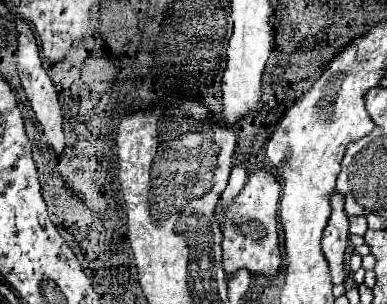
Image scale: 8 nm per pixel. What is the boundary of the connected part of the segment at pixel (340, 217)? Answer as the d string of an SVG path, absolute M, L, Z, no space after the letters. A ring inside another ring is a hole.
M333 193L331 195L331 217L329 223L323 231L323 239L321 239L321 249L323 255L329 263L329 273L335 285L343 283L347 277L343 259L345 259L345 251L347 251L347 243L349 243L349 219L343 211L343 195L341 193Z

